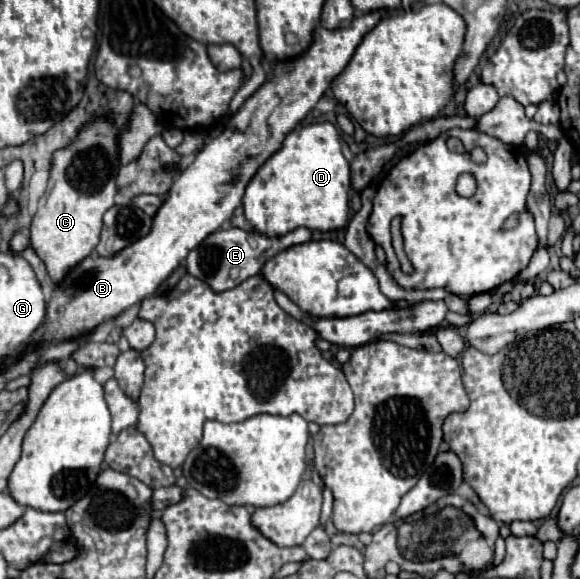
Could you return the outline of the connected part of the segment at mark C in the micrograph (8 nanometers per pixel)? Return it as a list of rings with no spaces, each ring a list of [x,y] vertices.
[[[99,118],[85,126],[77,140],[63,150],[57,150],[51,164],[51,178],[37,214],[31,222],[31,248],[45,262],[53,284],[89,256],[99,244],[103,214],[113,206],[117,194],[115,176],[119,170],[119,128],[109,120]]]

